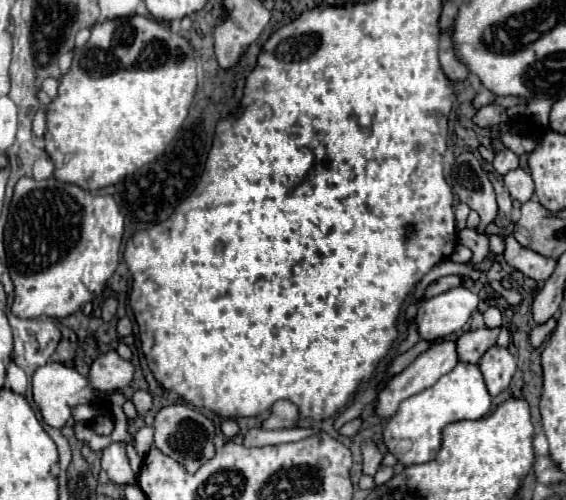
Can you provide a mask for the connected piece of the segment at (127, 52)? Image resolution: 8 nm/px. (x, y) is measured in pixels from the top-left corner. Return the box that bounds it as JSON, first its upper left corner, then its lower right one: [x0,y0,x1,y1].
[45,17,197,191]

